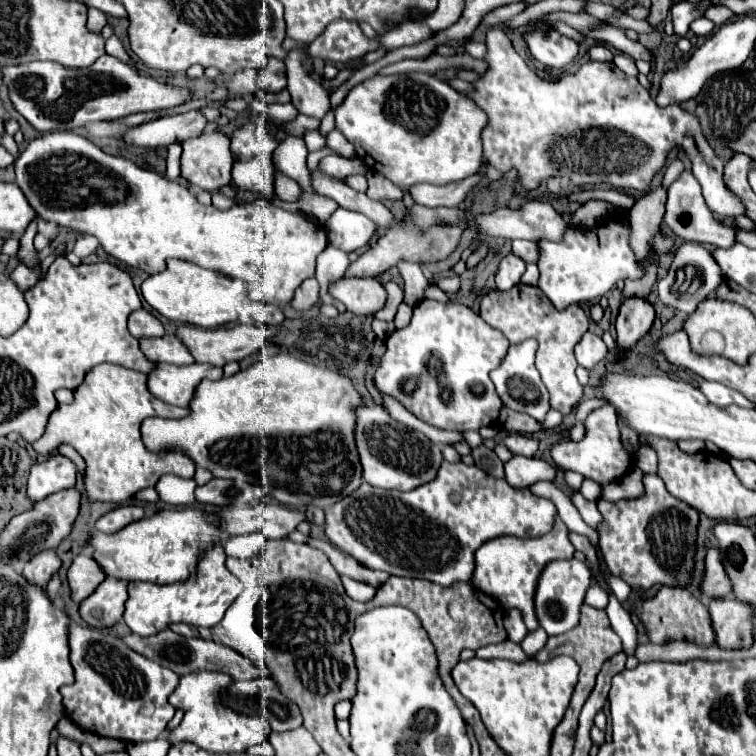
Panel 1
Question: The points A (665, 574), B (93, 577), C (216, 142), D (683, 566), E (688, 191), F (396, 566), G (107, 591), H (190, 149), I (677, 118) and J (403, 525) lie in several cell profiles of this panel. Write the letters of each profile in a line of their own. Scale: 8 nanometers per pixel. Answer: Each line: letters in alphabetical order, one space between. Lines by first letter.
A D
B
C H
E
F J
G
I

